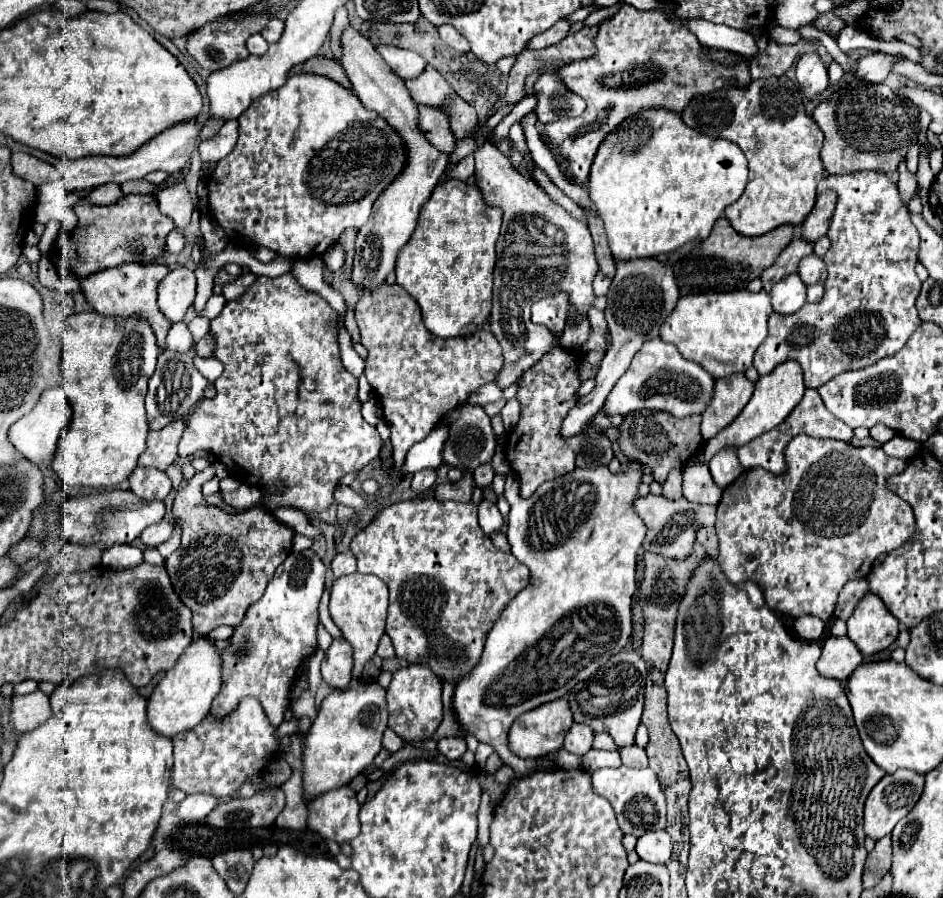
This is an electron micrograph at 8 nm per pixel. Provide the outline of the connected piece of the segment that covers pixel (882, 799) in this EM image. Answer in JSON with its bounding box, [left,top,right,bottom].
[865,770,923,840]

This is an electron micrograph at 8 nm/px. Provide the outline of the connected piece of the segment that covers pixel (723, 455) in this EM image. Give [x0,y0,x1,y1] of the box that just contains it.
[709,448,743,490]

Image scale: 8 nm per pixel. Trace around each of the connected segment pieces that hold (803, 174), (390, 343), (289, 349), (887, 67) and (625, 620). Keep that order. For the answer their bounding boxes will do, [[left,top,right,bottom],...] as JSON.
[[681,76,825,238],[355,284,501,476],[139,274,383,514],[853,54,897,84],[453,460,645,778]]

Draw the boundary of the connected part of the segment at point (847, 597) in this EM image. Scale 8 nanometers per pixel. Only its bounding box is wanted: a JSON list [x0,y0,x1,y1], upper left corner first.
[835,578,869,620]

